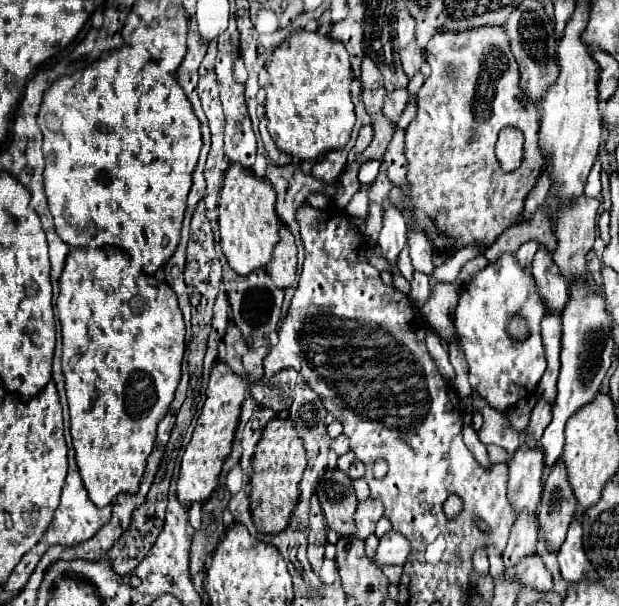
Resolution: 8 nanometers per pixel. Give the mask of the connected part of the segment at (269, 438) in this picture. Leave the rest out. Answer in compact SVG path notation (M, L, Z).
M275 418L263 430L263 436L257 444L253 456L253 476L251 476L251 516L257 532L261 534L279 534L287 528L291 512L299 502L299 482L307 468L307 454L301 438L297 436L291 420Z

